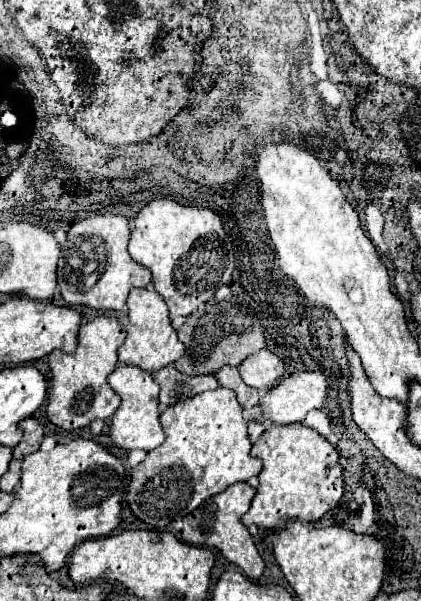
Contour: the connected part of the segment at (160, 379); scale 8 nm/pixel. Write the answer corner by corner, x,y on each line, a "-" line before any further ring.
165,366
153,374
153,380
159,384
159,404
173,406
177,402
185,402
195,394
205,390
215,390
215,376
185,376
175,370
175,366

